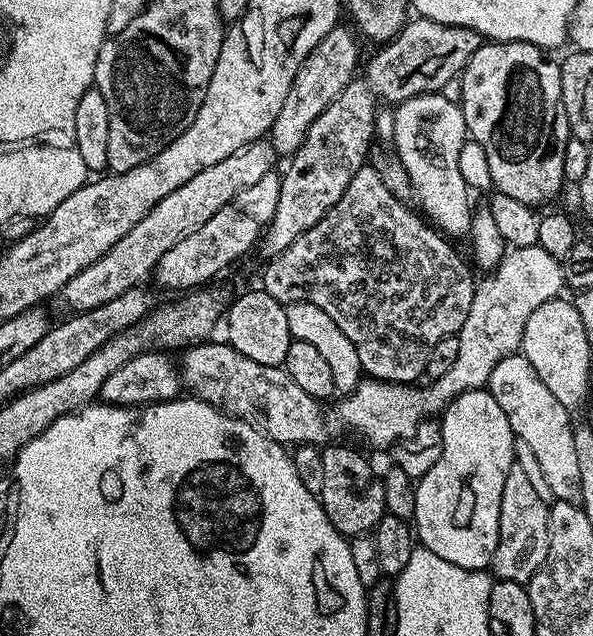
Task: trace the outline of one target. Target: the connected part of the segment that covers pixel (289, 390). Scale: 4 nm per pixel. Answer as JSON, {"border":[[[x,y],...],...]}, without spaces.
{"border":[[[227,342],[213,343],[194,344],[180,353],[181,383],[190,397],[207,402],[226,416],[247,422],[247,426],[259,430],[259,434],[277,444],[321,446],[330,439],[329,424],[321,409],[324,408],[322,401],[295,386],[284,367],[263,366],[263,362],[255,362],[247,358],[247,354],[239,354],[239,350]]]}

